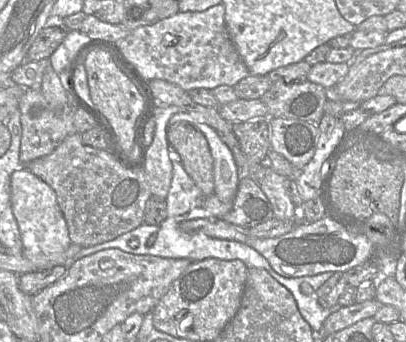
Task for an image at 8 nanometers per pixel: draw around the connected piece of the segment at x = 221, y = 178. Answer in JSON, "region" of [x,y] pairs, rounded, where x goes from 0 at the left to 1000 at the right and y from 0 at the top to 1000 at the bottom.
{"region":[[[438,327],[419,345],[416,363],[443,351],[475,360],[505,395],[527,477],[527,567],[549,594],[574,594],[594,512],[569,439],[522,371],[483,354],[470,330]]]}

